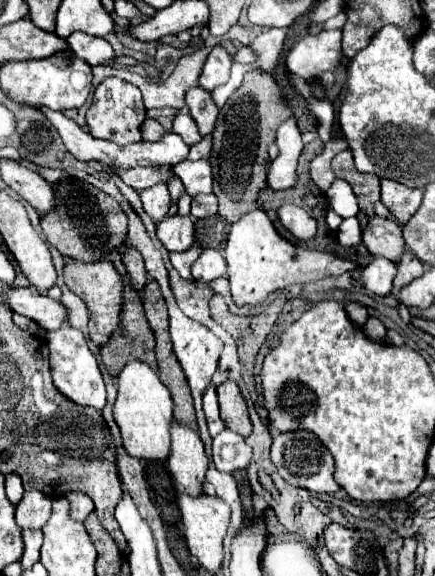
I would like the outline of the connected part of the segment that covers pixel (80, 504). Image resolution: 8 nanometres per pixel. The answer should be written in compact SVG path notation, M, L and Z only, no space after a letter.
M76 491L76 493L68 493L68 501L70 501L70 509L72 509L72 517L76 521L84 521L88 517L88 513L94 509L94 503L88 495Z

